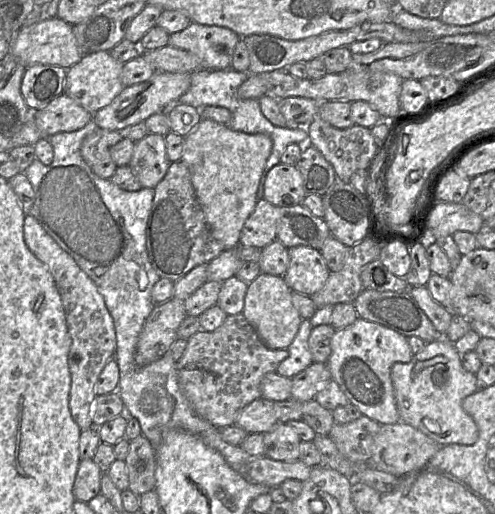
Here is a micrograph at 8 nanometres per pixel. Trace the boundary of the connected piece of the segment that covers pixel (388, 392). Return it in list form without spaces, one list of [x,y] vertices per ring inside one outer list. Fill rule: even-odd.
[[[358,317],[351,325],[337,329],[331,341],[331,355],[327,366],[332,380],[337,382],[350,402],[365,416],[379,424],[395,424],[400,421],[391,369],[397,362],[408,363],[414,354],[409,337],[385,325]]]

